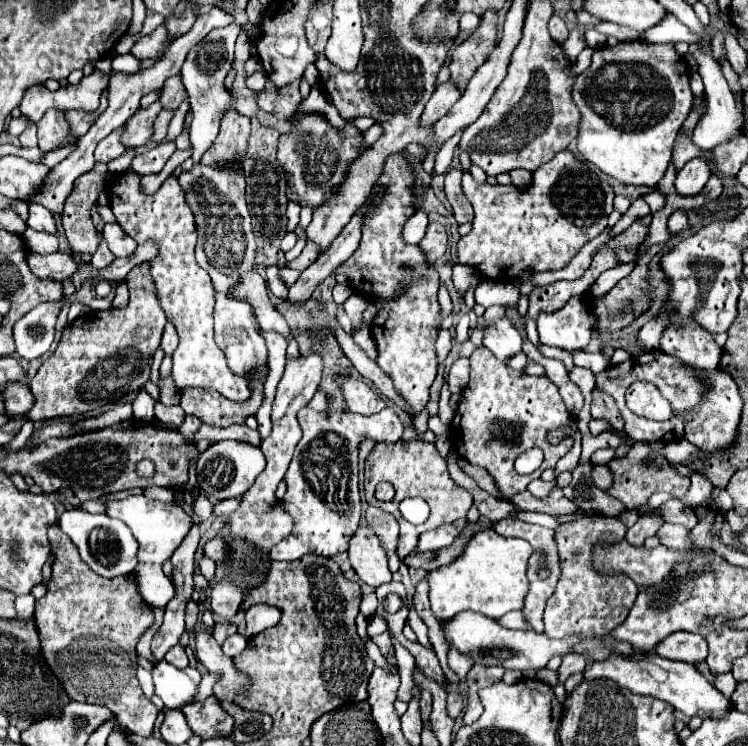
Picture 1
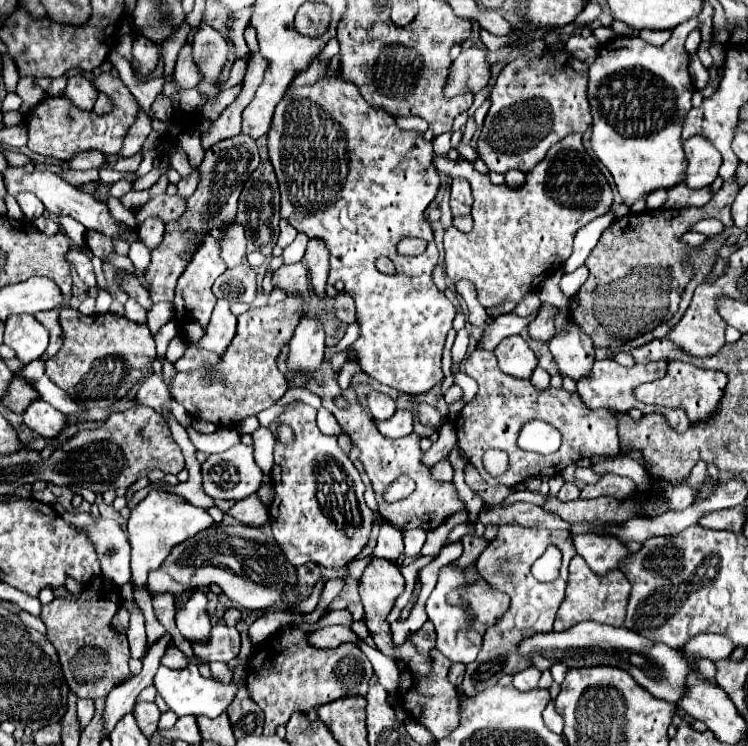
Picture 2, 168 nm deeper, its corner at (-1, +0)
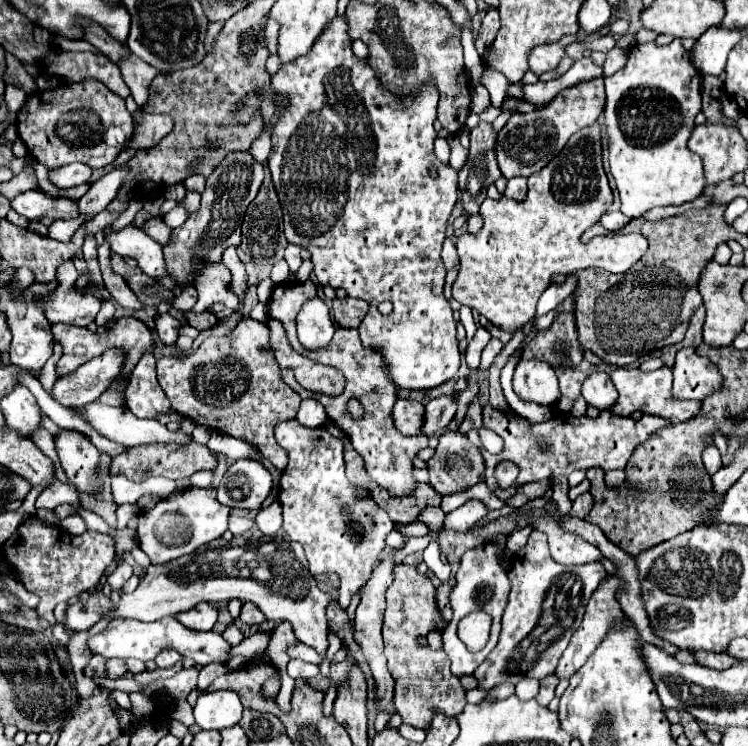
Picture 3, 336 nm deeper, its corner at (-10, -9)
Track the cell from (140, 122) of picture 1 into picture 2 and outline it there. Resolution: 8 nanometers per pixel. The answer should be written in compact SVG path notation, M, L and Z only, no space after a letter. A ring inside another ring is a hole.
M109 72L97 76L93 82L99 92L105 92L113 98L113 102L115 102L113 112L97 116L95 112L77 110L77 106L73 106L67 98L61 98L61 96L45 98L25 118L25 124L29 130L27 146L35 154L69 160L69 158L75 158L75 154L79 154L83 150L101 150L103 154L117 154L123 148L123 140L125 140L129 128L133 126L133 122L137 120L141 106L133 98L133 94L125 88L125 84L119 78L113 78Z

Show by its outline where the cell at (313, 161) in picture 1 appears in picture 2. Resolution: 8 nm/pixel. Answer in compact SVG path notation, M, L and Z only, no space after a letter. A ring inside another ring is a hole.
M317 56L317 58L313 58L313 62L309 64L307 70L303 70L301 74L297 74L297 78L293 80L293 86L289 88L289 92L285 92L283 100L275 108L275 116L273 116L271 130L269 130L269 158L273 162L273 168L275 168L275 174L277 174L277 180L279 180L279 190L281 190L281 218L287 218L295 230L305 232L309 238L321 238L321 240L327 242L329 252L331 252L331 270L329 270L329 280L327 282L329 284L335 284L337 280L343 280L345 282L345 288L343 290L357 304L357 322L361 324L361 336L357 338L355 344L351 344L351 350L357 352L361 370L365 374L369 374L371 378L375 378L375 380L379 380L379 382L383 382L387 386L393 386L395 390L405 392L405 394L425 394L425 392L429 392L435 384L439 384L443 380L441 352L443 352L443 346L445 346L445 336L451 330L451 322L455 318L453 304L433 284L433 276L431 276L433 274L433 268L437 266L437 248L435 248L435 242L433 242L431 224L423 216L425 208L435 198L437 188L439 188L439 174L437 174L437 170L433 166L433 146L431 146L431 142L425 142L421 138L421 134L417 134L417 132L399 130L395 126L395 120L393 120L391 114L387 114L385 110L377 110L377 108L369 106L361 98L357 86L347 84L347 82L343 82L337 76L327 78L327 62L321 62L319 56ZM401 238L425 238L429 242L429 246L419 256L401 256L397 252L397 244L399 244ZM381 256L387 256L395 264L397 272L393 276L381 274L375 268L375 262Z

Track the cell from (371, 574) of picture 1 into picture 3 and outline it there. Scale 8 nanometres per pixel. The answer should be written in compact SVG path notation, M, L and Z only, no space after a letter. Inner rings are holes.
M396 565L394 585L390 585L386 591L382 637L388 671L396 681L396 713L406 725L426 729L426 723L430 723L430 715L434 715L434 711L442 711L450 717L456 717L466 705L466 691L460 685L460 679L450 673L450 661L446 653L432 651L428 645L418 643L418 637L426 637L430 631L442 627L444 619L436 605L436 587L426 575L418 573L416 565Z

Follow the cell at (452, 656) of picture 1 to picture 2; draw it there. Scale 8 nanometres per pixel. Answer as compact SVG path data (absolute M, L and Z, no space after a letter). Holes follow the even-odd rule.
M451 566L441 568L439 572L439 580L435 590L431 592L431 596L427 598L427 616L429 620L435 624L437 630L437 650L447 656L451 662L461 662L461 664L471 664L477 658L477 652L481 648L481 638L485 634L485 630L489 626L493 626L509 608L509 596L505 592L499 590L491 590L487 586L485 580L477 582L477 586L473 586L473 590L469 590L469 606L461 608L461 606L451 606L445 602L445 594L449 590L453 590L453 586L461 584L463 572L461 570L453 570Z

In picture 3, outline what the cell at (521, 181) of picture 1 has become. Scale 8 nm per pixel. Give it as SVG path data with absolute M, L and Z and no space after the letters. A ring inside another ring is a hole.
M524 177L508 179L508 185L506 185L504 195L508 199L514 199L514 201L524 201L526 199L526 179Z

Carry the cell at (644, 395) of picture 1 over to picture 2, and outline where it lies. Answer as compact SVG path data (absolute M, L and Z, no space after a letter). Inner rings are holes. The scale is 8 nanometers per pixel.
M675 360L675 362L669 362L669 370L667 370L665 378L649 382L649 384L641 384L641 386L633 388L633 394L635 394L635 400L639 400L643 404L683 408L689 422L699 424L699 422L707 422L709 418L713 418L717 414L719 404L725 394L725 386L727 386L727 376L723 372L697 368L693 364Z

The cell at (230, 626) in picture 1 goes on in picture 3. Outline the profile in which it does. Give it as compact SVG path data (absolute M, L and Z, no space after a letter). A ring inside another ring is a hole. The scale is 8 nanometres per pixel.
M244 603L242 605L242 613L240 613L240 619L244 621L244 623L264 623L266 621L266 617L264 617L264 613L254 605L254 603Z

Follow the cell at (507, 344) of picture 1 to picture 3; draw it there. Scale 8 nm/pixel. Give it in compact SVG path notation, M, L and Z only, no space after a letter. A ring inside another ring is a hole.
M536 359L520 361L514 371L514 393L522 401L538 405L554 405L560 399L558 377L550 365L538 363Z

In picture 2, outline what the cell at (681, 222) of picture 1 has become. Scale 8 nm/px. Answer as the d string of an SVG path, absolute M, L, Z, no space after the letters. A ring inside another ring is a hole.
M701 220L697 222L691 232L699 232L699 234L705 234L705 236L713 236L713 234L719 234L723 232L723 224L719 220Z

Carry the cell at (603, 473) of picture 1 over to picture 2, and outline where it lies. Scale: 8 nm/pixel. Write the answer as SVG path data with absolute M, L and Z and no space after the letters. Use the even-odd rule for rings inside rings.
M589 466L589 468L577 468L575 470L575 478L579 482L585 482L585 484L597 484L601 480L601 476Z

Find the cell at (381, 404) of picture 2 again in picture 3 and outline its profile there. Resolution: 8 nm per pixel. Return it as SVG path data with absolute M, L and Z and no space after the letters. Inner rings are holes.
M398 399L394 405L394 423L402 435L420 435L424 425L424 403L414 399Z

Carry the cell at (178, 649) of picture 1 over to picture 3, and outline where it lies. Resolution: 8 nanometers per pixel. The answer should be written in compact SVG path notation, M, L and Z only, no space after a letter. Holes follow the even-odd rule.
M162 649L158 653L158 657L154 659L154 663L156 663L156 667L172 667L178 659L180 659L178 651L174 651L174 649Z

